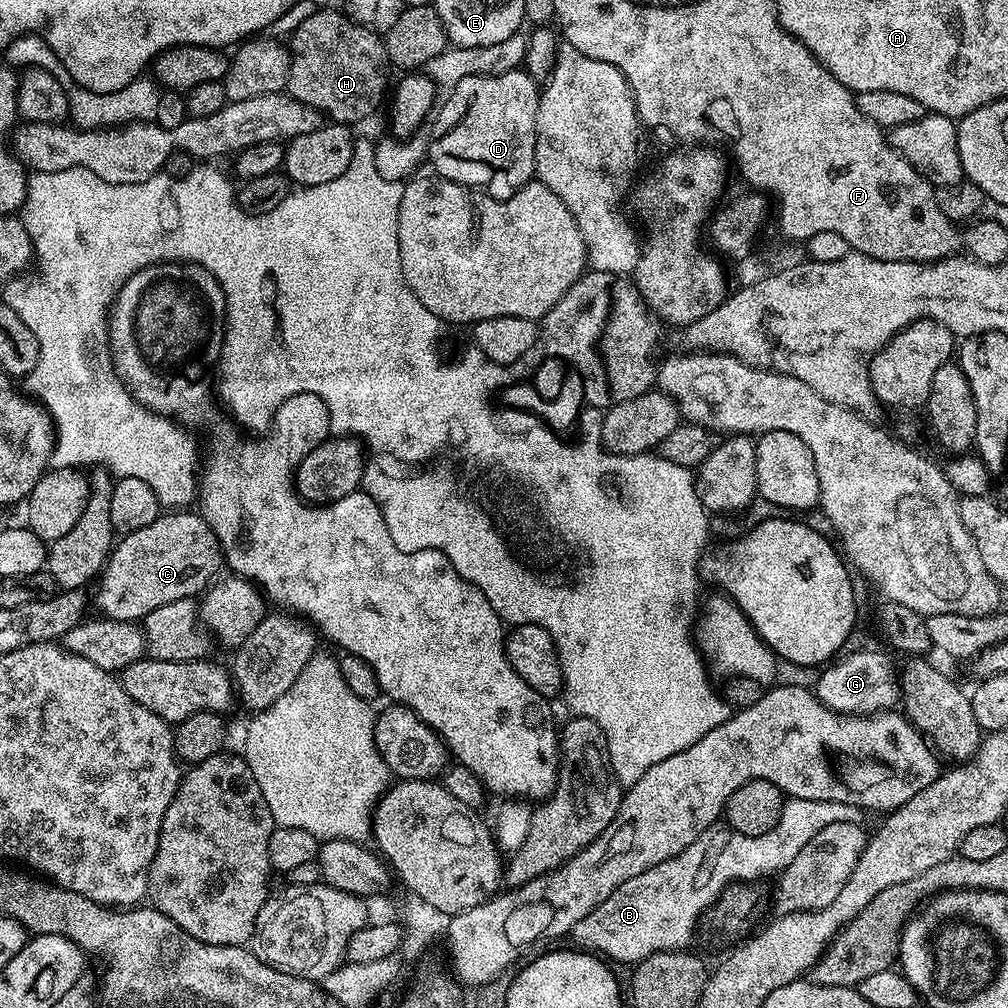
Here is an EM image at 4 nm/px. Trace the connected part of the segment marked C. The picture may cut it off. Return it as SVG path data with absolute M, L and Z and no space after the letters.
M174 510L161 513L160 517L143 530L134 530L123 537L124 540L115 545L112 554L98 577L94 592L94 608L106 620L118 622L140 622L149 616L158 606L166 606L166 602L190 600L199 597L217 579L216 571L222 568L220 543L210 530L201 513L192 510Z

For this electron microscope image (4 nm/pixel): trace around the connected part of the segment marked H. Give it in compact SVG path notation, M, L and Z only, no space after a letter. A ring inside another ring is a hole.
M340 10L305 15L290 37L292 65L287 91L335 123L356 126L359 120L374 115L390 92L388 75L394 71L394 63L383 38L379 31L356 24Z

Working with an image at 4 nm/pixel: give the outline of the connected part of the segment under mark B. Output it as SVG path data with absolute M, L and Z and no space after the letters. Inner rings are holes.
M806 798L785 799L782 818L774 830L766 834L751 836L736 832L727 826L713 826L707 828L701 836L682 854L674 858L666 858L666 862L658 862L658 866L650 866L650 870L642 870L642 874L622 882L606 902L602 902L582 922L573 926L570 933L571 939L576 939L581 949L591 950L609 961L621 960L624 964L635 966L641 960L650 958L650 954L655 952L674 952L684 950L689 947L692 935L696 932L696 923L700 920L700 915L707 913L720 899L724 889L737 882L756 882L759 876L770 876L783 872L794 858L798 858L798 850L818 834L818 830L826 830L826 826L834 826L836 822L850 822L860 824L862 818L861 809L855 808L853 804L843 804L842 802L830 802L829 800L807 800Z

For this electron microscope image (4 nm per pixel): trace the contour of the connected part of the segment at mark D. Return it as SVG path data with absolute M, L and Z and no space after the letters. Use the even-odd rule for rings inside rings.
M517 70L493 76L468 76L451 89L448 101L432 128L427 159L445 180L465 186L488 186L495 180L509 184L509 189L523 188L536 176L536 123L540 113L538 80L527 71Z

